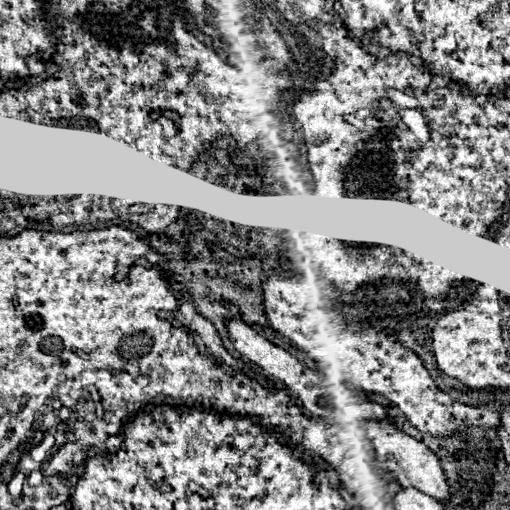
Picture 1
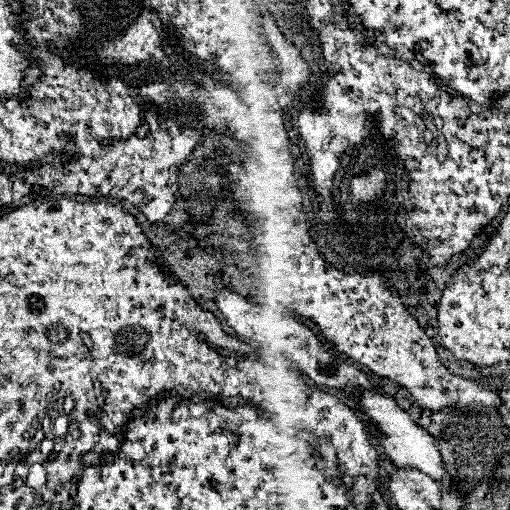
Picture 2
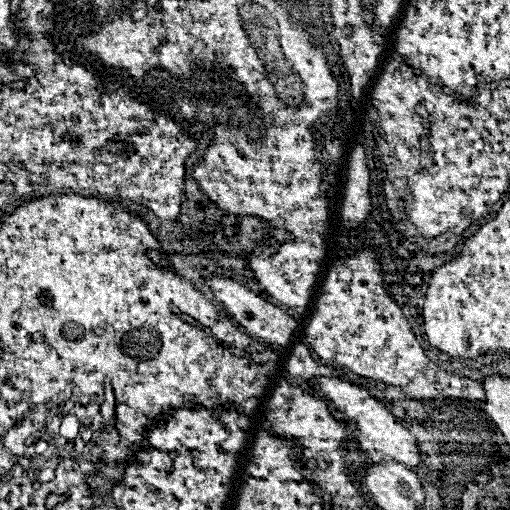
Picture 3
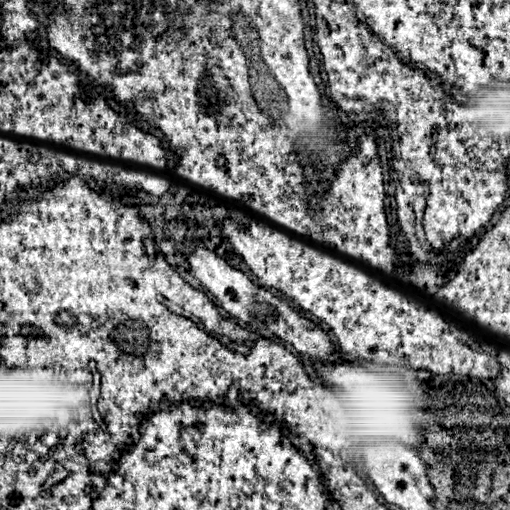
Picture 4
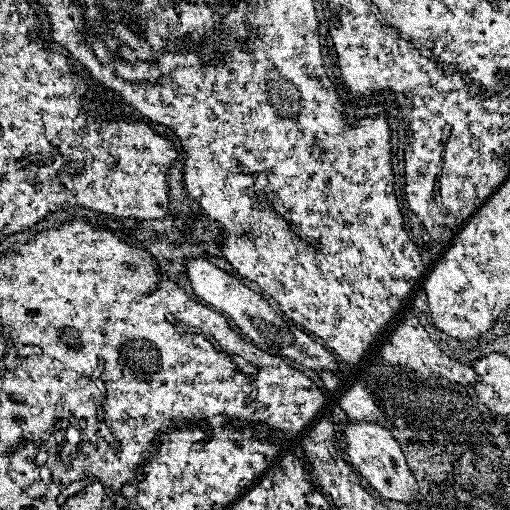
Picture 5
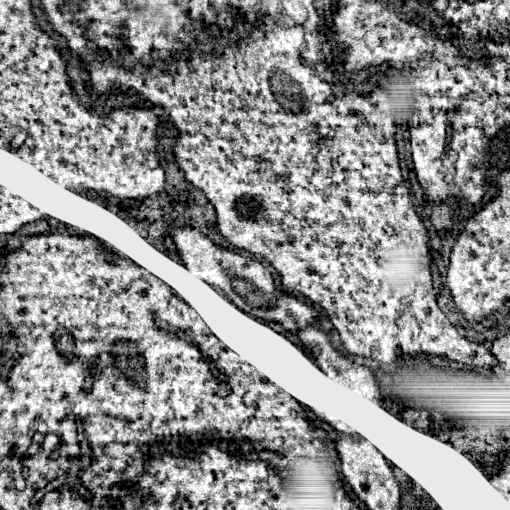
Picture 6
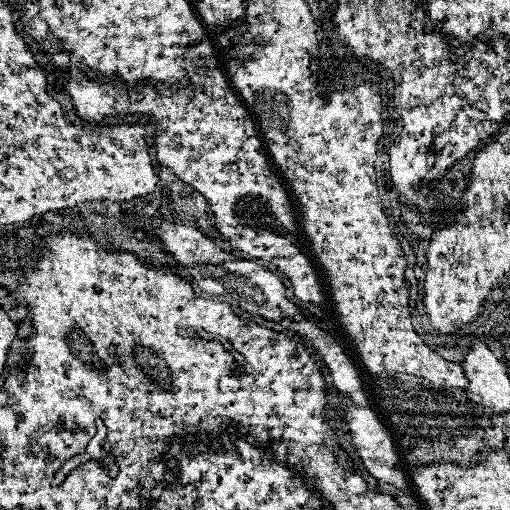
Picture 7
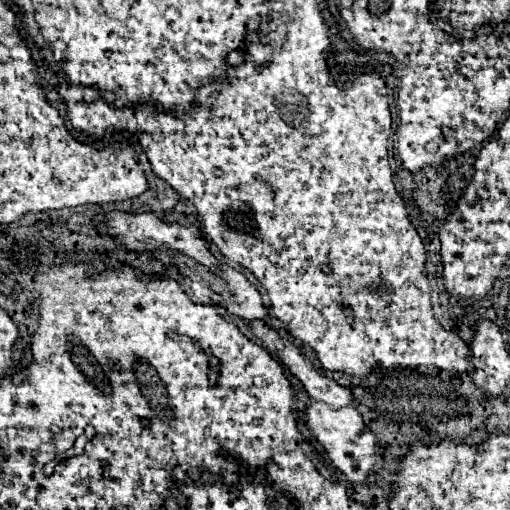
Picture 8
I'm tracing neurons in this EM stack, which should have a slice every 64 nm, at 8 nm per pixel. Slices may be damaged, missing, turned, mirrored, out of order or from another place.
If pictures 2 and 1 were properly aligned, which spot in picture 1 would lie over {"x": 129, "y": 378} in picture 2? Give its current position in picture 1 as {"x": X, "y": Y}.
{"x": 128, "y": 389}

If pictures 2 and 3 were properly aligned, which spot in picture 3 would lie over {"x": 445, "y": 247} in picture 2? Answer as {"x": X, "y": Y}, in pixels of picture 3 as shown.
{"x": 434, "y": 250}

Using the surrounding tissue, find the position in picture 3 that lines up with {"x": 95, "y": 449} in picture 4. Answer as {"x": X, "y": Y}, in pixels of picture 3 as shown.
{"x": 106, "y": 462}

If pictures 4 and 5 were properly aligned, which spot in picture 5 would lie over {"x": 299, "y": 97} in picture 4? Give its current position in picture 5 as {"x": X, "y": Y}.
{"x": 310, "y": 90}

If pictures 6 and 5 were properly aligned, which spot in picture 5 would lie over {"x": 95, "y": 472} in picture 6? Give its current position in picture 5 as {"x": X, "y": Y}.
{"x": 119, "y": 465}

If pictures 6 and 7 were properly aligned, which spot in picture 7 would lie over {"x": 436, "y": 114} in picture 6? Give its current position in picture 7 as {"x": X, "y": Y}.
{"x": 418, "y": 131}

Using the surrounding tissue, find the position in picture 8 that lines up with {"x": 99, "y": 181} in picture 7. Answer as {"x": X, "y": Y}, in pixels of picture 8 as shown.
{"x": 93, "y": 185}

